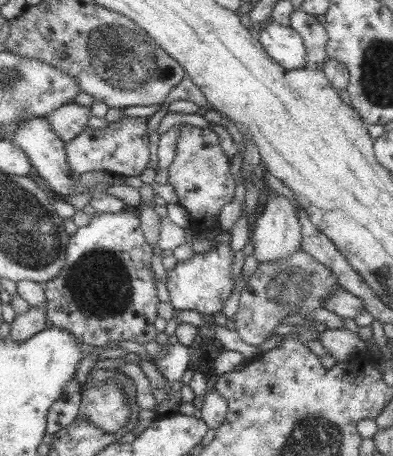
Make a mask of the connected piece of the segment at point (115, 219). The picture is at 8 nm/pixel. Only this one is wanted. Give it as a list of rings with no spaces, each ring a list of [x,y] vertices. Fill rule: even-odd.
[[[132,209],[112,214],[94,215],[86,226],[77,227],[68,238],[66,258],[62,270],[54,279],[41,284],[45,298],[45,315],[48,323],[56,328],[66,328],[75,340],[91,346],[107,346],[109,342],[131,340],[136,344],[154,340],[157,331],[152,322],[156,318],[156,292],[150,274],[152,250],[146,244],[142,224]]]

